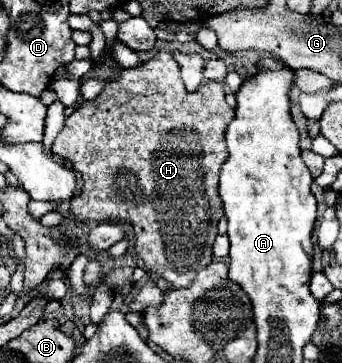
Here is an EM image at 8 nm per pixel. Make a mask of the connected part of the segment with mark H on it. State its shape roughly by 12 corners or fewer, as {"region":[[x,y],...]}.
{"region":[[156,51],[54,139],[76,223],[124,221],[144,313],[208,267],[224,87]]}

